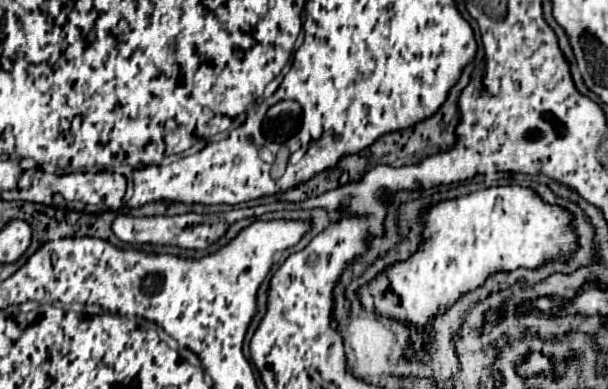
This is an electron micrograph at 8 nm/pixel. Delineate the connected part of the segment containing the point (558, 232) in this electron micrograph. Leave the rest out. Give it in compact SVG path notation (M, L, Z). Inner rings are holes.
M498 186L478 190L464 198L446 200L434 206L426 216L424 246L406 262L392 266L384 276L390 280L390 292L386 294L392 302L398 304L400 312L396 318L400 322L416 322L426 326L436 314L450 308L460 294L480 286L484 278L494 270L514 270L518 266L536 268L552 258L564 258L574 250L574 232L570 226L570 216L558 206L542 204L542 200L528 188L522 186Z

